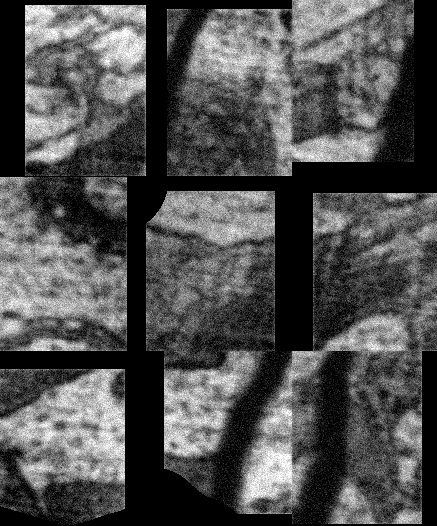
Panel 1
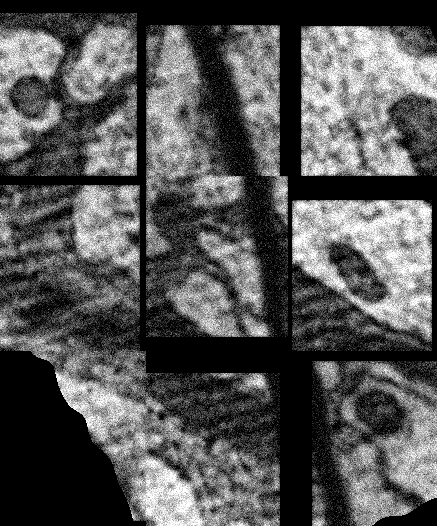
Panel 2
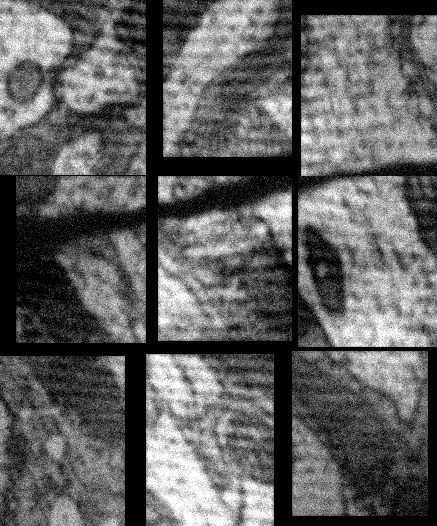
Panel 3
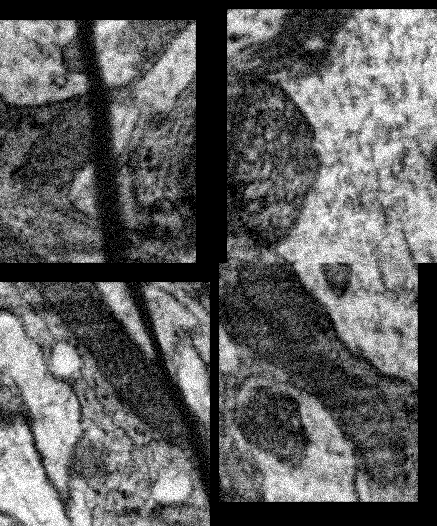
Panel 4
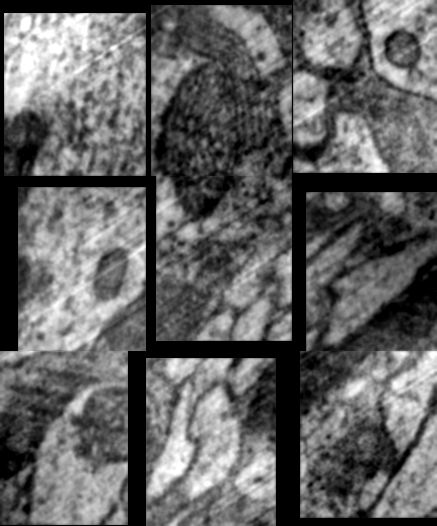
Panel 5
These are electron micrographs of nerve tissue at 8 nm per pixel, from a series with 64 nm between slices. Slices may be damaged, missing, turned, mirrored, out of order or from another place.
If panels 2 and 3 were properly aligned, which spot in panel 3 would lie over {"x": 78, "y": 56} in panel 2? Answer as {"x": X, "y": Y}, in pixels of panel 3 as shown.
{"x": 83, "y": 62}

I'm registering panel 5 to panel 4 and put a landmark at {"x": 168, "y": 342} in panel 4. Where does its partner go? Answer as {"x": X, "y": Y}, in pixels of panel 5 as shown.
{"x": 269, "y": 311}

